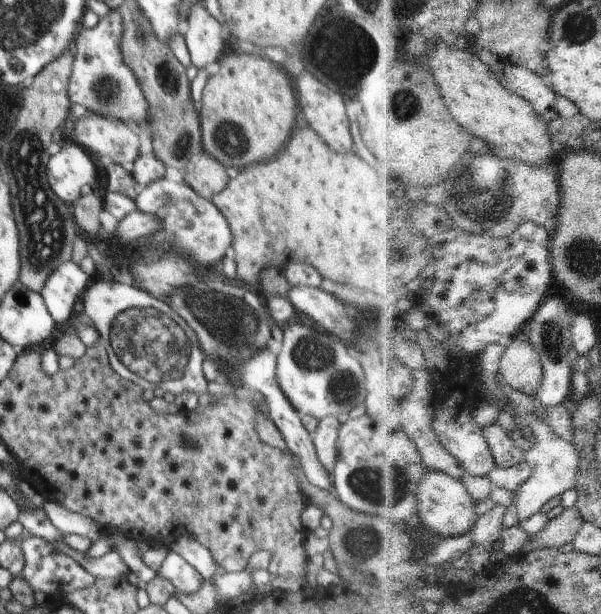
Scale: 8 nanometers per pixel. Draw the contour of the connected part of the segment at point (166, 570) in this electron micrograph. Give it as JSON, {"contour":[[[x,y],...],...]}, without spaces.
{"contour":[[[171,549],[168,550],[167,557],[157,574],[171,581],[177,593],[186,595],[199,591],[204,580],[193,566]]]}

